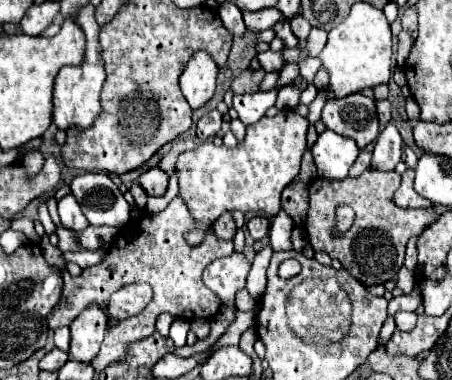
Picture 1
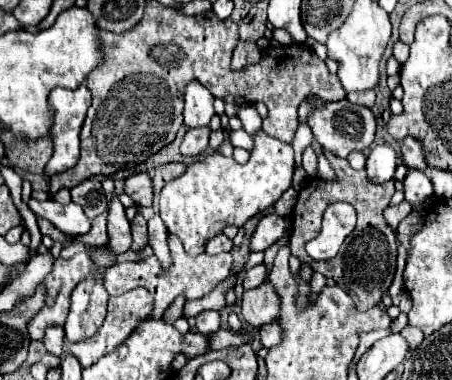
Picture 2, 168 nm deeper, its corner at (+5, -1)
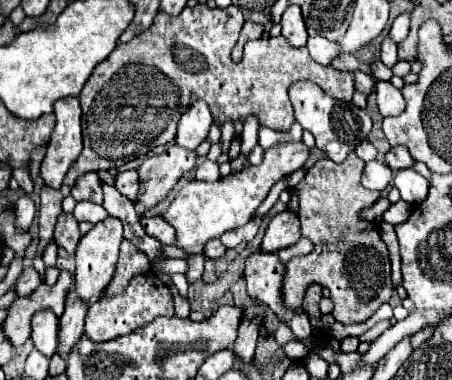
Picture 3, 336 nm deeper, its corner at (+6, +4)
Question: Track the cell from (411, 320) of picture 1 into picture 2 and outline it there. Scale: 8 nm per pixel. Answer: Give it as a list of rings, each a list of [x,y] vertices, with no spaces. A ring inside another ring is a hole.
[[[405,327],[405,329],[401,329],[401,335],[405,337],[405,341],[411,345],[411,349],[415,349],[421,341],[423,341],[423,333],[417,329],[417,327]]]

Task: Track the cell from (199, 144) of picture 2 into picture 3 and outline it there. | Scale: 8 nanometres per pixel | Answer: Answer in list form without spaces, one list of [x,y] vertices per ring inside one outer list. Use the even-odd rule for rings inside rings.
[[[168,146],[162,154],[152,156],[138,168],[140,192],[136,202],[146,210],[162,202],[176,186],[176,182],[196,166],[196,154],[182,150],[182,146]]]

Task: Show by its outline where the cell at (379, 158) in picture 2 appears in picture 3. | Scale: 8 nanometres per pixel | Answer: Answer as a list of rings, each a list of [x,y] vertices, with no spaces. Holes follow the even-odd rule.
[[[382,160],[368,162],[366,168],[364,168],[362,186],[368,188],[368,190],[382,192],[388,184],[392,184],[392,172],[390,172],[390,168],[386,168],[386,164]]]

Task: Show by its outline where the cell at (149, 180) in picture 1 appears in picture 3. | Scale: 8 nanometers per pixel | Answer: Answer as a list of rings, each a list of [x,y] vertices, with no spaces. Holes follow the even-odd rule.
[[[126,170],[126,172],[120,172],[116,176],[116,182],[114,182],[116,190],[126,196],[128,200],[134,202],[134,198],[138,196],[138,172],[136,170]]]

